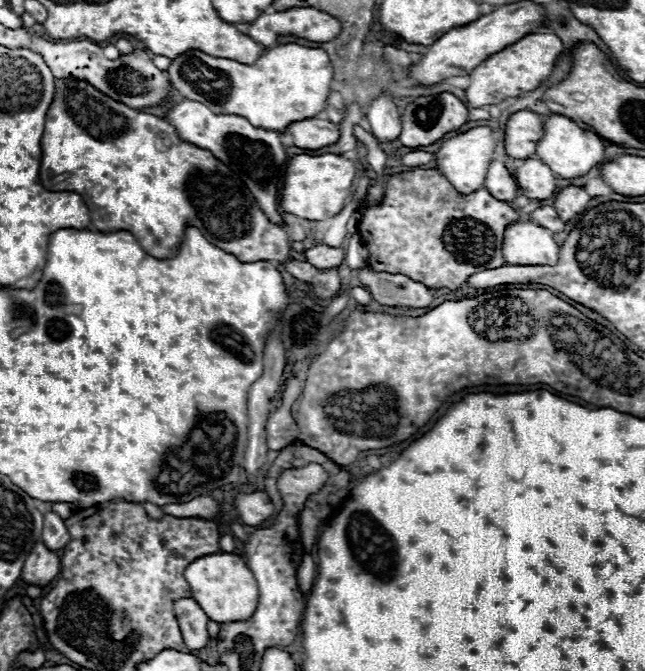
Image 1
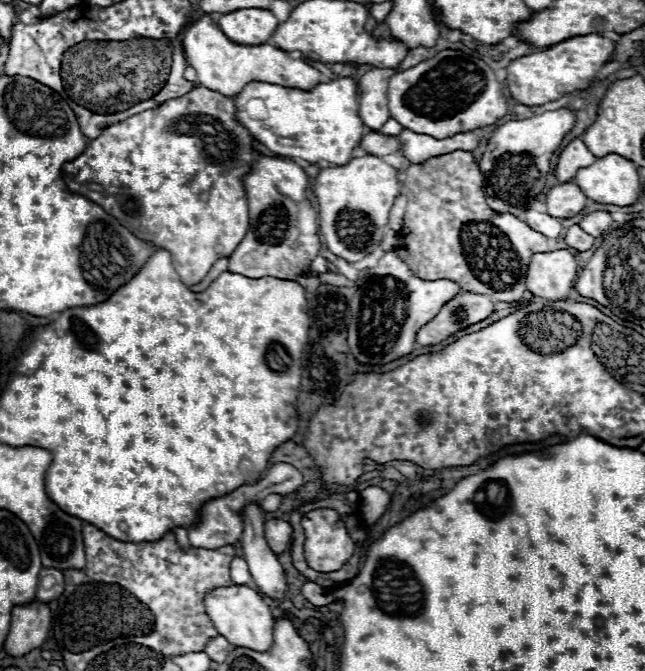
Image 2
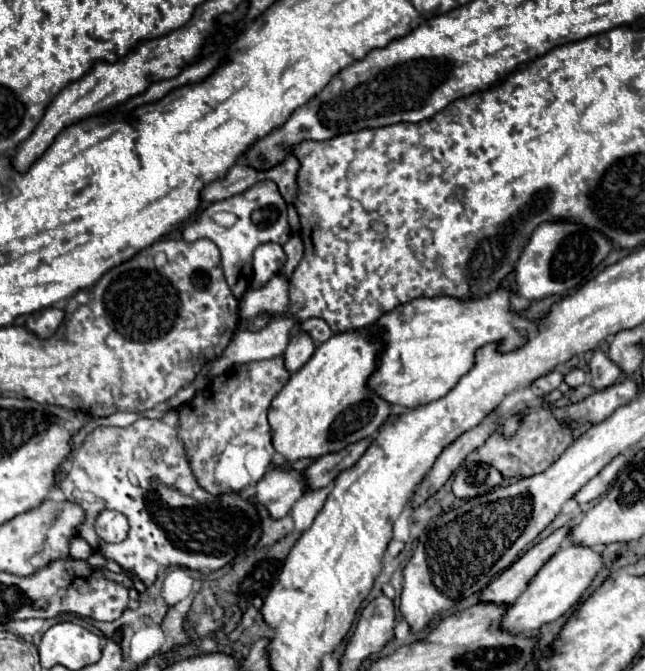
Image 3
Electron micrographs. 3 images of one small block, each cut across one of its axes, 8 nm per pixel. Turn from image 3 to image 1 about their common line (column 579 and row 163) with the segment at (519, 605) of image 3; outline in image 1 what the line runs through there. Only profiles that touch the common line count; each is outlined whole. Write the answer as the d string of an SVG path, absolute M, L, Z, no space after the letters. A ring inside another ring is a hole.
M550 114L548 120L544 122L544 138L538 142L536 148L536 156L538 160L542 160L554 174L558 174L560 178L580 178L586 176L594 166L604 162L604 150L606 150L608 142L604 138L600 138L594 132L586 132L582 128L578 128L570 118L566 116L558 116L558 114Z

